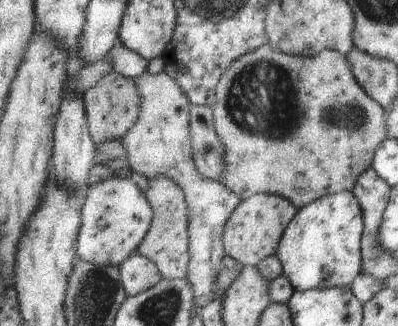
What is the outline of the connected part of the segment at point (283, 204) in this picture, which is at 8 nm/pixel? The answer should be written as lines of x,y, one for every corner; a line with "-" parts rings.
263,193
243,200
226,228
225,245
228,256
241,261
245,266
256,268
269,257
278,256
283,237
295,217
298,217
299,211
300,207
297,209
293,201
279,195

